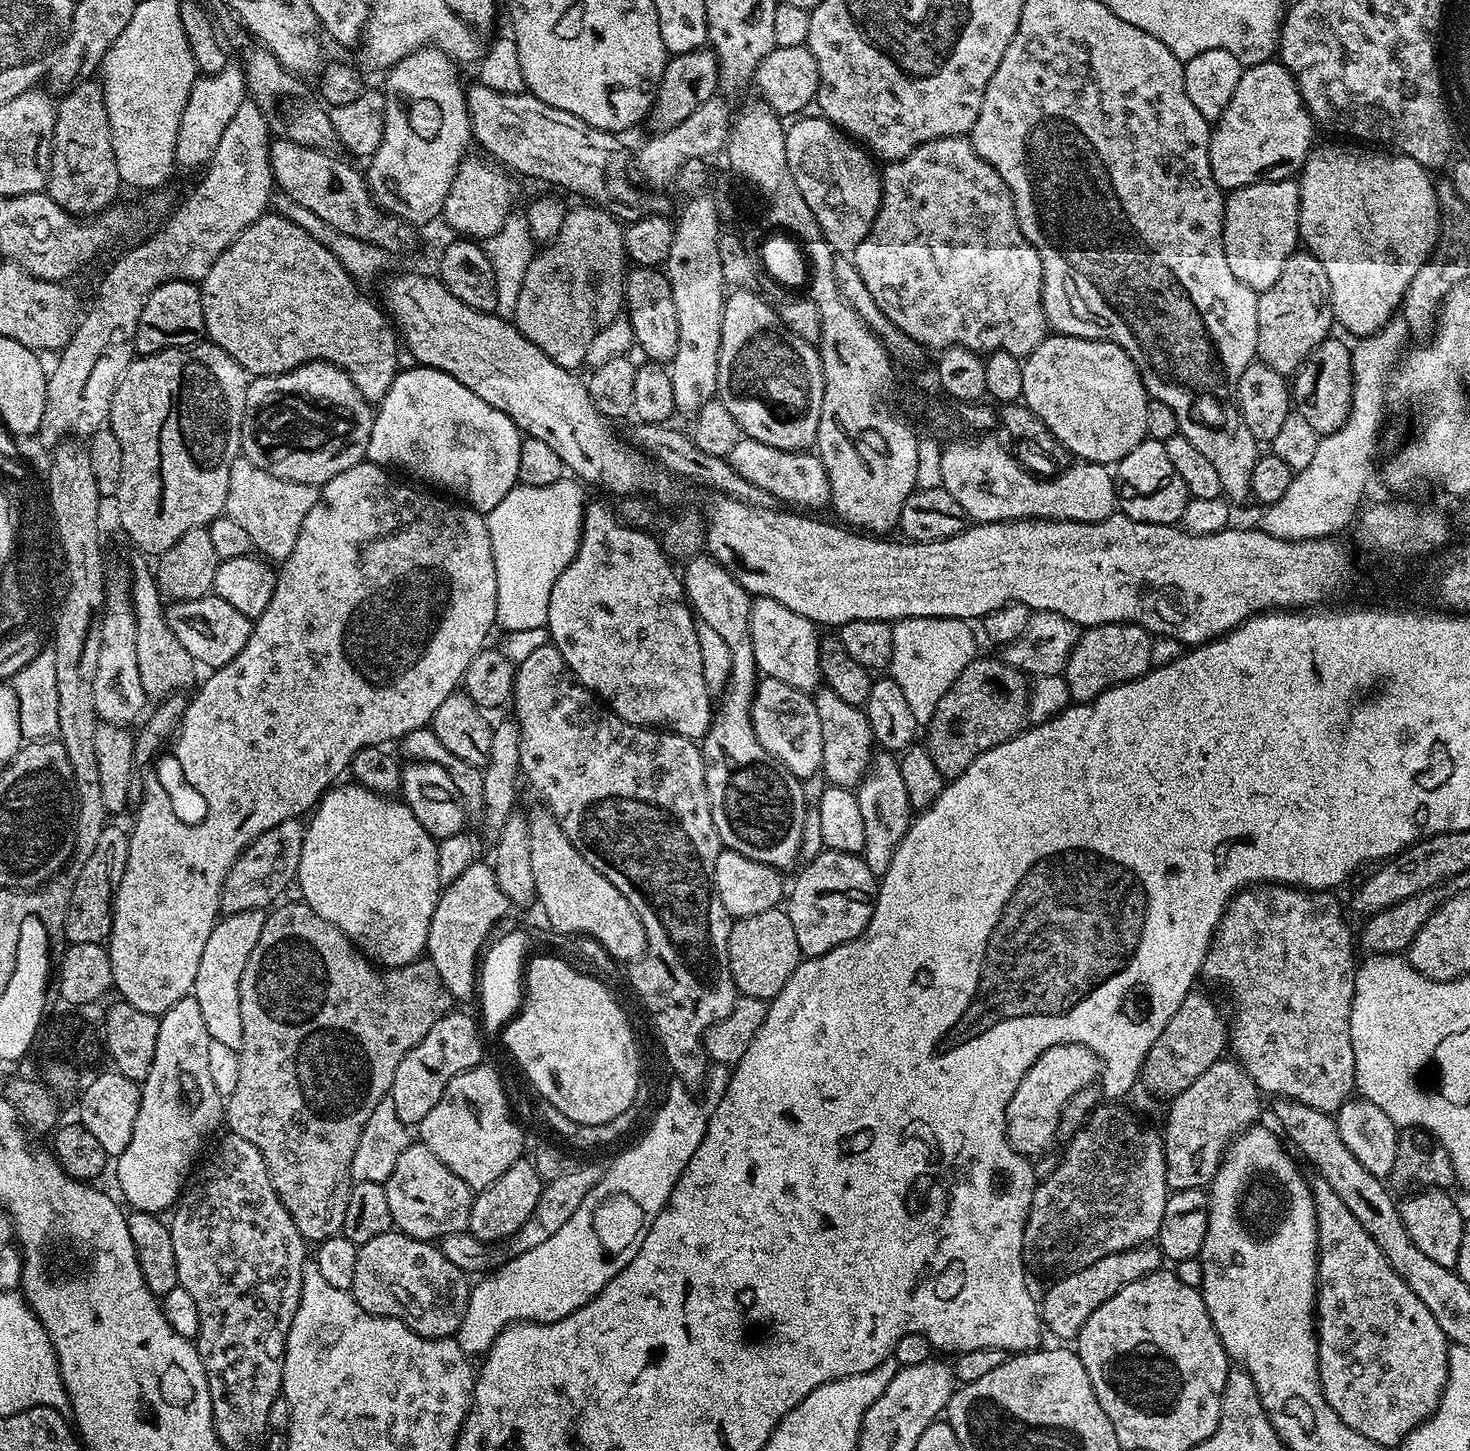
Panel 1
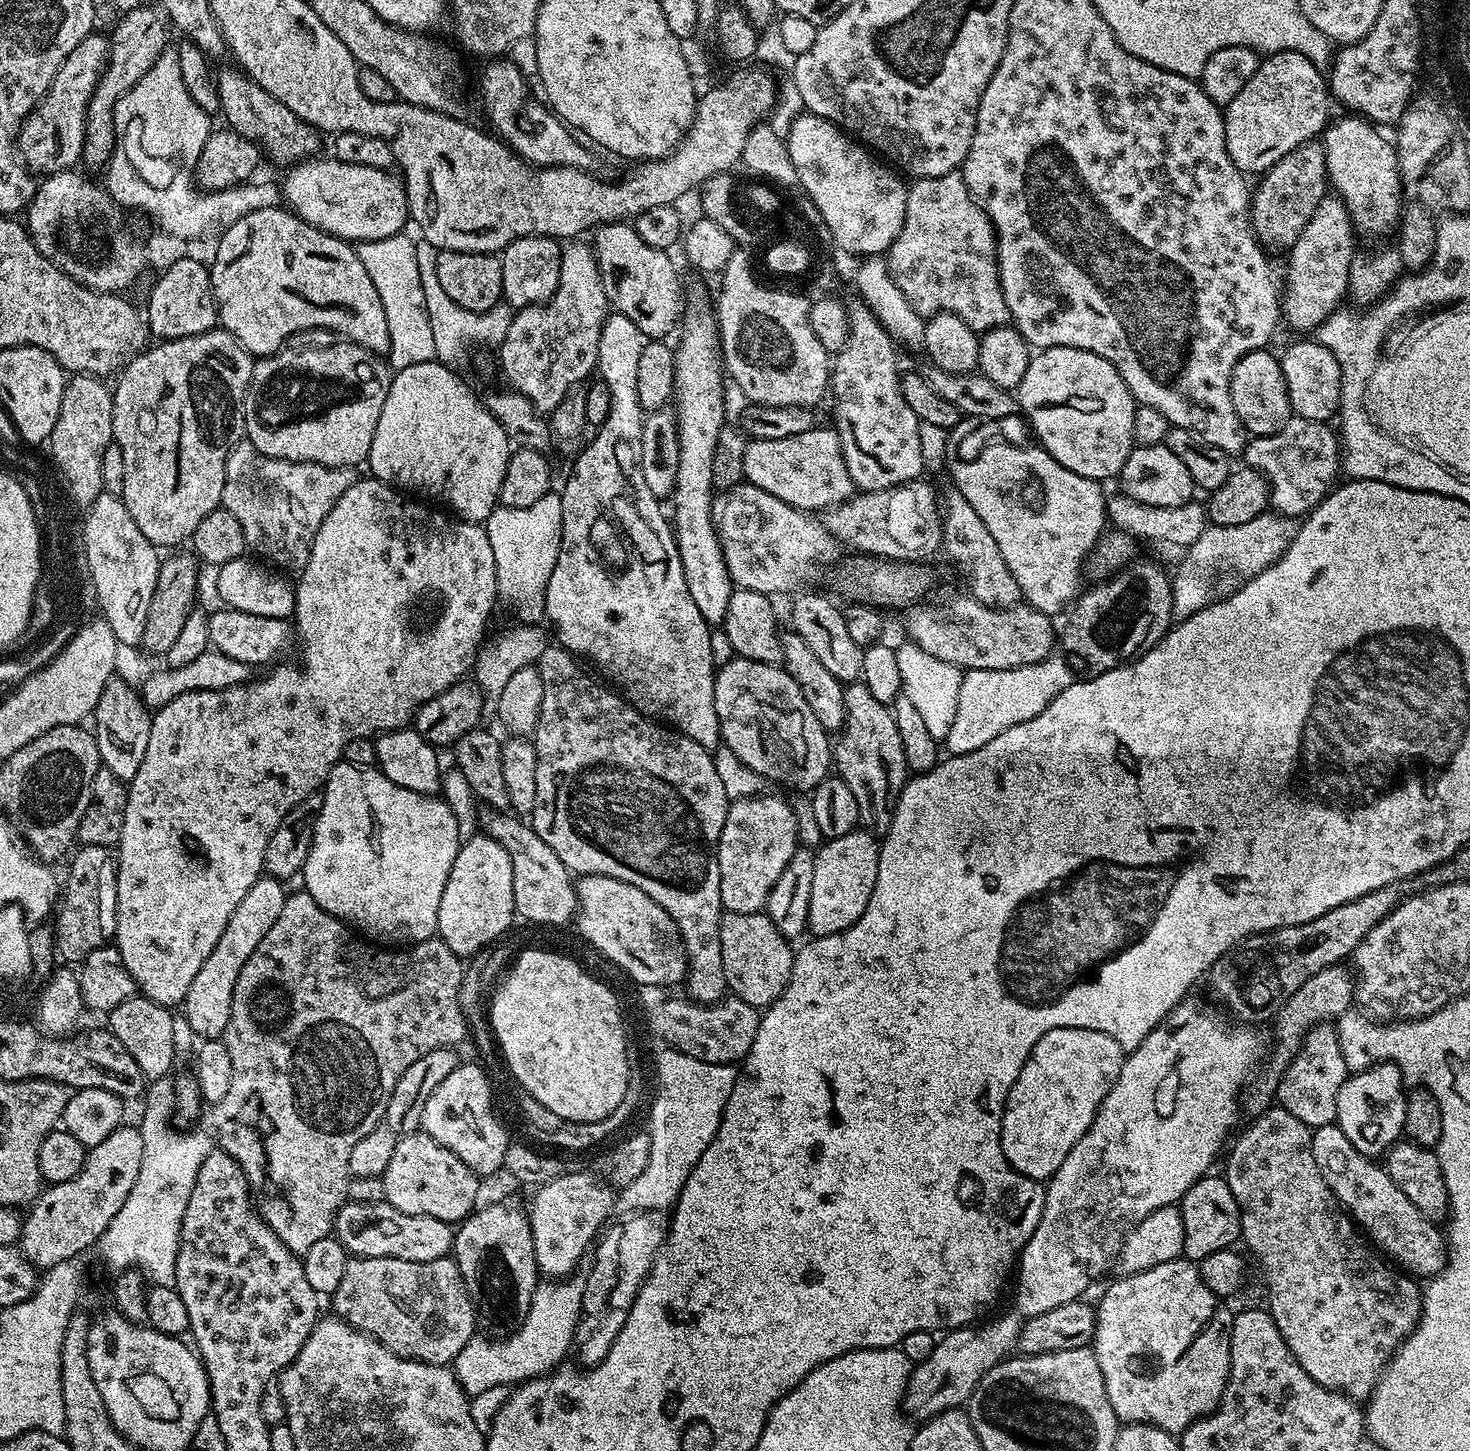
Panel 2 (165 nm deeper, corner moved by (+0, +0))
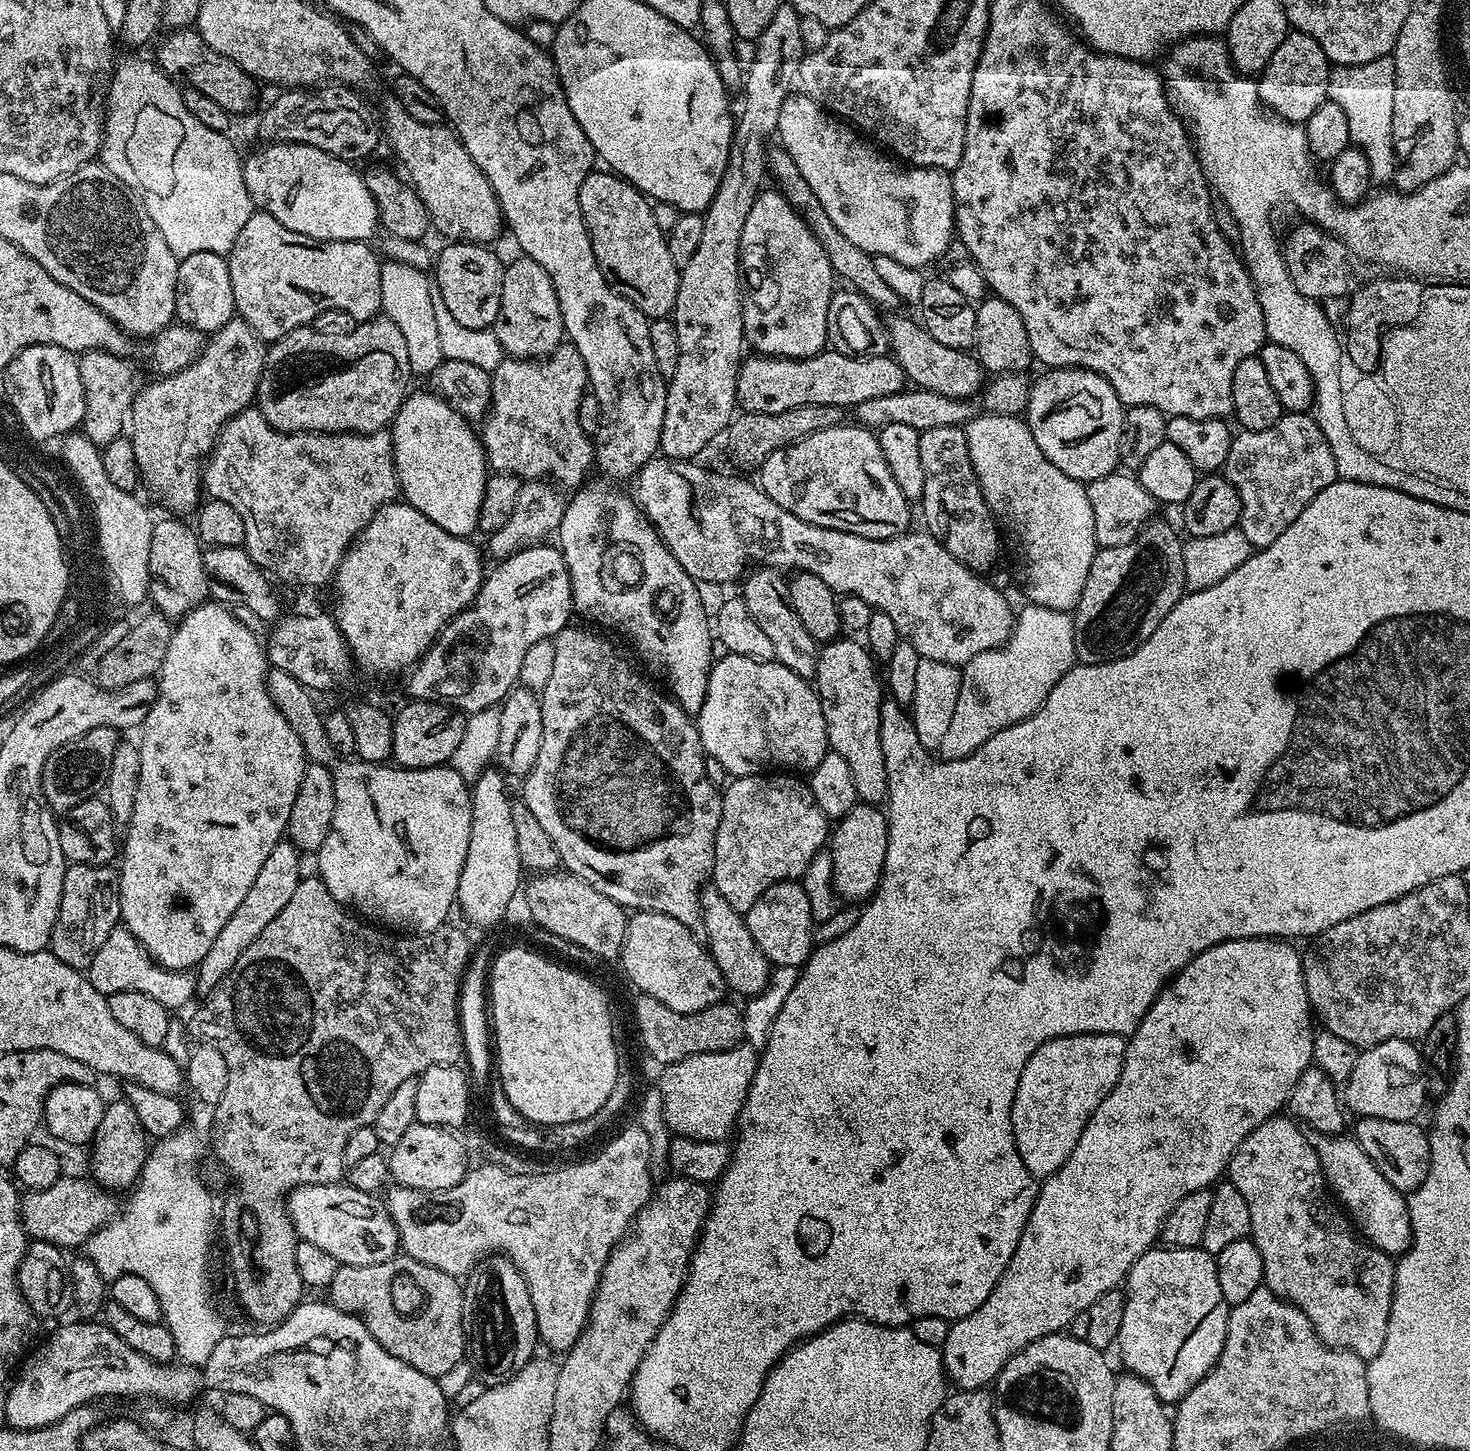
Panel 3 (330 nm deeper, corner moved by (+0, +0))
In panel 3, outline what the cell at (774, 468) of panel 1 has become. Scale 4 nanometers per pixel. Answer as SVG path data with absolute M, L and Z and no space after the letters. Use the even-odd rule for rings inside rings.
M843 422L835 428L818 430L785 448L774 450L758 469L758 483L764 493L790 514L814 526L858 534L862 538L889 540L909 531L912 520L910 501L902 494L894 474L882 454L882 446L873 429Z

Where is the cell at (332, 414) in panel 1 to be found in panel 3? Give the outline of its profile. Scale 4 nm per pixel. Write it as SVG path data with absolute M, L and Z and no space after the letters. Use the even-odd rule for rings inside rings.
M383 314L352 327L356 328L350 329L349 332L319 332L316 326L305 326L296 328L294 331L286 333L282 339L273 340L267 345L254 404L260 409L262 418L266 418L266 422L270 422L270 426L274 426L280 432L356 432L359 436L365 436L371 432L385 431L391 425L402 402L410 395L408 379L413 379L414 376L410 370L410 353L406 350L406 342L402 338L401 332L398 331L398 326L394 326L394 322L390 322L388 317Z

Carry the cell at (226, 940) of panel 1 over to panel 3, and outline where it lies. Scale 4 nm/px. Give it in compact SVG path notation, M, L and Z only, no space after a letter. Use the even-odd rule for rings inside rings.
M287 838L280 839L274 850L270 850L270 858L266 858L262 870L258 870L258 878L254 878L254 886L250 886L246 898L242 898L238 910L230 914L226 926L222 926L218 938L214 938L214 943L210 945L206 958L202 958L202 962L194 969L196 990L201 997L207 998L224 981L226 974L234 970L238 958L246 954L250 942L254 942L254 938L258 938L258 934L262 934L262 930L266 930L266 926L270 926L270 922L274 922L274 918L278 918L280 911L290 903L290 897L294 895L294 889L298 887L298 882L301 880L298 874L300 854L300 849L295 848Z

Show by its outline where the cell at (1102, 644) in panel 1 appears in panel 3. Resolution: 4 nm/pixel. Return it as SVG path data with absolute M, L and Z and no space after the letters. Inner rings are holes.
M1160 519L1149 520L1126 546L1100 548L1093 558L1081 600L1072 616L1074 650L1079 663L1105 664L1126 658L1158 630L1162 618L1185 595L1184 540L1179 531L1176 533Z

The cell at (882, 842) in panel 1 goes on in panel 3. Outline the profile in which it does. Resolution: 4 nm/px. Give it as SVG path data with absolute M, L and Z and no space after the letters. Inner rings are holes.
M837 638L827 641L819 649L814 687L826 718L829 749L842 754L842 758L846 758L846 763L850 765L857 801L880 806L888 798L886 758L882 758L880 733L882 680L876 677L878 664L872 653L861 641L859 644L856 640L859 639Z

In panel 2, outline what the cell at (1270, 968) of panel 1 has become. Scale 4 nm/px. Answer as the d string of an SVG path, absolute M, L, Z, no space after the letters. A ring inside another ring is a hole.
M1331 1023L1316 1024L1306 1034L1303 1046L1298 1050L1298 1054L1293 1056L1292 1065L1286 1070L1281 1079L1280 1088L1276 1092L1275 1099L1279 1107L1286 1109L1290 1114L1294 1114L1299 1122L1305 1124L1310 1129L1337 1123L1336 1111L1340 1108L1340 1096L1344 1092L1344 1082L1350 1073L1346 1066L1346 1058L1342 1058L1342 1046L1338 1042L1338 1034Z

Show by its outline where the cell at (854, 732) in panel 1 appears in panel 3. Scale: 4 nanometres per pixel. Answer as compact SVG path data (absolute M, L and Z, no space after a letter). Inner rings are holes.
M763 566L749 571L742 580L742 598L746 602L746 610L754 614L754 622L758 622L758 627L770 637L776 663L786 666L786 670L794 670L794 674L812 678L816 674L818 641L812 637L810 630L806 630L806 626L802 626L802 618L794 614L790 607L788 585L783 579L780 581L780 576L779 571Z

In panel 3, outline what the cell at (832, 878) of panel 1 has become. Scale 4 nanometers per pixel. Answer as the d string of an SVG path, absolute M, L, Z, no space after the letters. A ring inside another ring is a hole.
M858 802L847 814L839 817L837 824L840 825L837 828L835 825L830 832L830 851L833 858L832 887L841 901L867 901L880 885L880 879L884 873L886 846L888 845L888 818L885 809L875 804L862 804Z

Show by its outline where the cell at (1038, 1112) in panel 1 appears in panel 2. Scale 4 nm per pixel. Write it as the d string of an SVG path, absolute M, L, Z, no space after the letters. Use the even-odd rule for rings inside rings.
M1076 1027L1047 1031L1028 1055L1004 1104L1003 1118L1000 1121L1000 1145L1008 1165L1031 1180L1051 1180L1058 1166L1062 1166L1066 1154L1070 1154L1078 1138L1082 1138L1082 1134L1092 1125L1097 1109L1121 1073L1125 1055L1121 1044L1104 1031Z

